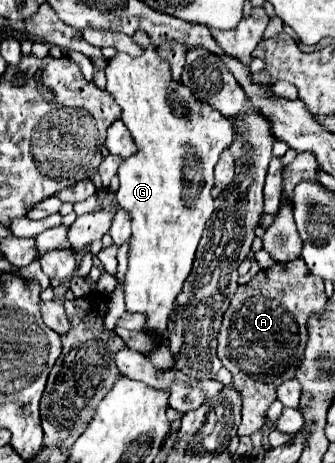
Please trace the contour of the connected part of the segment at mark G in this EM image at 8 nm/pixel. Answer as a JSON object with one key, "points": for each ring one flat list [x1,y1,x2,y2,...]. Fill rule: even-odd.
{"points":[[134,32,132,40,142,46,142,54,138,58,118,52,106,64,106,90,122,108,120,118,138,146,138,152,126,158,118,168,120,188,116,192,118,204,132,214,132,244,126,272,126,310,144,312,148,316,146,328,150,332,162,334,166,340,168,322,176,308,176,296,192,268,204,224,214,210,214,200,210,196,214,186,214,166,220,158,220,152,232,142,232,124,206,102,200,102,182,82,172,80,170,62,160,58,158,48,152,44,146,32]]}

